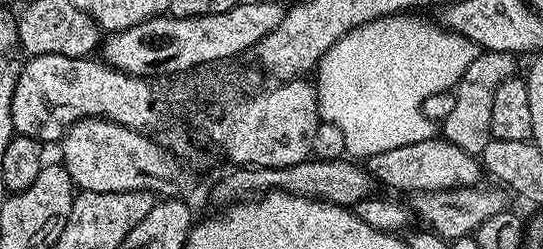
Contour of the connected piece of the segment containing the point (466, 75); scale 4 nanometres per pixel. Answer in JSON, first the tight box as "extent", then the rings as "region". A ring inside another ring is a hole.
{"extent":[441,50,517,156],"region":[[[496,50],[476,53],[473,64],[469,64],[469,68],[465,68],[459,85],[453,91],[455,103],[452,104],[443,126],[441,122],[442,137],[446,138],[448,142],[457,144],[457,148],[461,148],[465,152],[476,156],[482,155],[485,144],[489,144],[492,140],[489,119],[493,112],[493,96],[496,94],[497,88],[501,88],[501,84],[505,84],[505,80],[516,77],[515,62],[517,62],[517,58],[514,54]]]}

